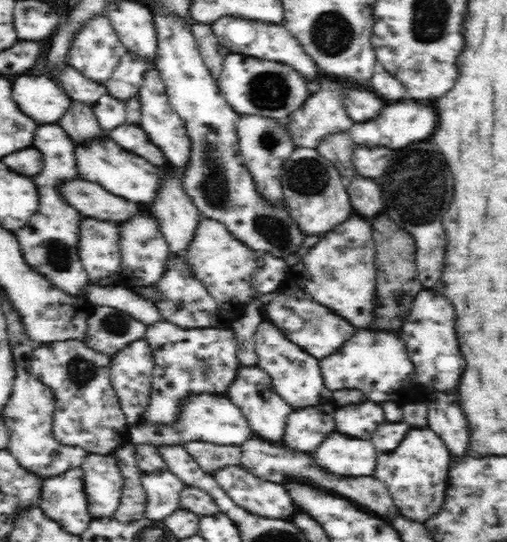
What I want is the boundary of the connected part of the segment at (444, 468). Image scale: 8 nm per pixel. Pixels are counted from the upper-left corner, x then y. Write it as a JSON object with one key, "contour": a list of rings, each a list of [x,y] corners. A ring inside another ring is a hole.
{"contour":[[[427,427],[422,428],[422,430],[410,430],[396,450],[378,458],[374,478],[382,480],[386,484],[387,490],[390,490],[390,494],[394,498],[394,505],[398,506],[399,514],[410,521],[424,525],[429,518],[438,514],[446,504],[446,490],[448,490],[447,486],[449,485],[451,462],[451,455],[447,447],[436,433]]]}

